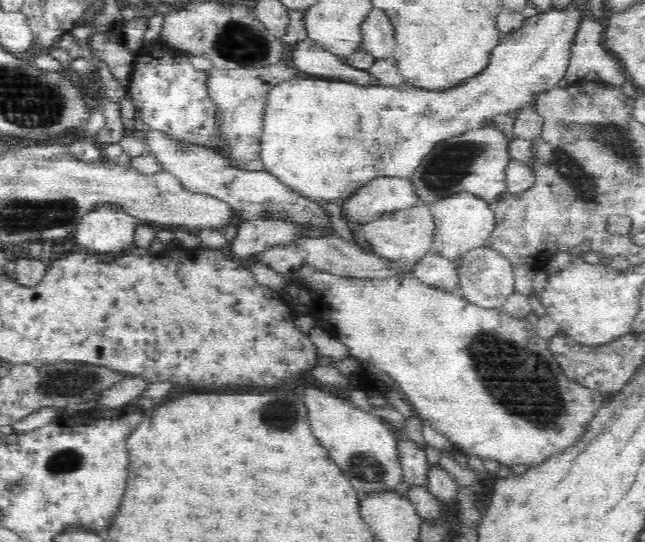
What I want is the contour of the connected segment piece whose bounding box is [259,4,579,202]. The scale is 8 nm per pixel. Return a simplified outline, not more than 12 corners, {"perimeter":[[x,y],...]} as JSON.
{"perimeter":[[575,4],[442,92],[312,76],[267,95],[264,171],[306,198],[410,177],[558,86]]}

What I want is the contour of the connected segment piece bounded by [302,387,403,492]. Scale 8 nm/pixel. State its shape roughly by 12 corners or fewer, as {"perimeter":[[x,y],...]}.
{"perimeter":[[305,390],[310,426],[346,474],[366,456],[402,480],[397,438],[337,393]]}

